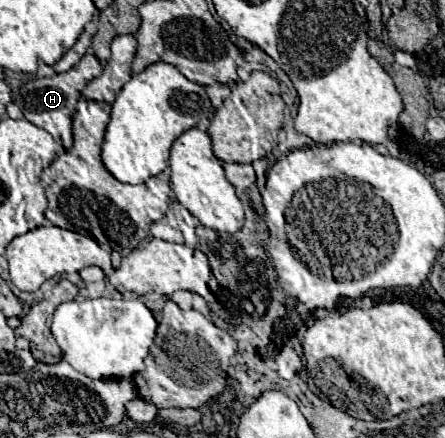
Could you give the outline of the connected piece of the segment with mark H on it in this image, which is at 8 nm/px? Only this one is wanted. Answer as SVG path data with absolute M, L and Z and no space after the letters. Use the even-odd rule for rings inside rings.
M87 54L85 60L79 66L73 66L69 72L61 72L61 74L55 74L51 78L33 78L33 80L25 82L21 86L21 92L19 92L21 94L21 112L23 112L23 116L31 124L47 130L57 144L61 144L65 150L69 150L71 144L73 144L71 116L73 116L75 104L81 96L81 88L91 78L95 78L99 74L101 74L101 64L97 66L95 58L91 54ZM87 64L89 64L89 68L87 68Z

